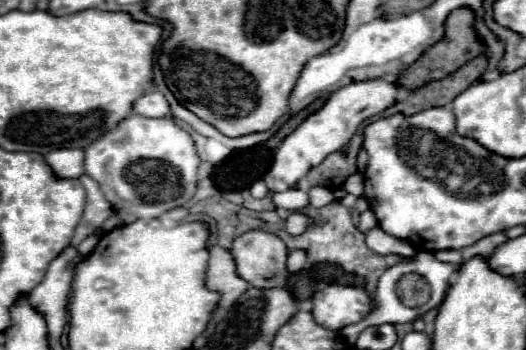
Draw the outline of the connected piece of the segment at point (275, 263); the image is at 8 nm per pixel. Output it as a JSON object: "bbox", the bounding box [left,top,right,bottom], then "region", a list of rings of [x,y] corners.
{"bbox":[229,230,287,288],"region":[[[249,230],[233,240],[233,246],[229,248],[229,252],[235,260],[237,276],[241,276],[253,288],[285,286],[285,282],[287,282],[287,266],[285,266],[287,248],[279,236],[263,232],[263,230]]]}

